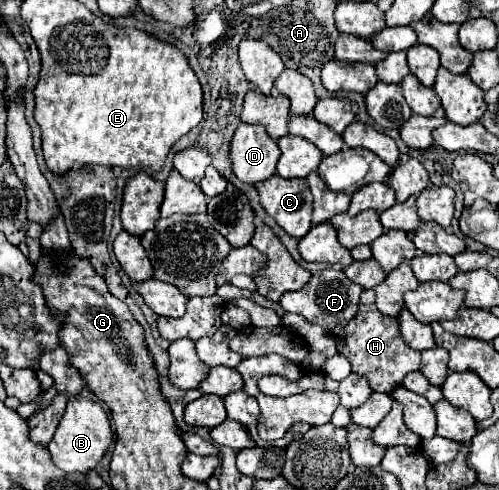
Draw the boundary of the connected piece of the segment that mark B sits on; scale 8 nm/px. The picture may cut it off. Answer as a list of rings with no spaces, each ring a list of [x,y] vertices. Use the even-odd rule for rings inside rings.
[[[77,396],[67,402],[65,416],[61,418],[57,432],[47,448],[49,448],[53,464],[57,468],[61,468],[65,472],[87,474],[89,470],[93,470],[101,462],[101,458],[105,456],[111,442],[113,442],[113,432],[111,432],[111,424],[109,424],[105,410],[97,402],[87,400],[83,396]]]

